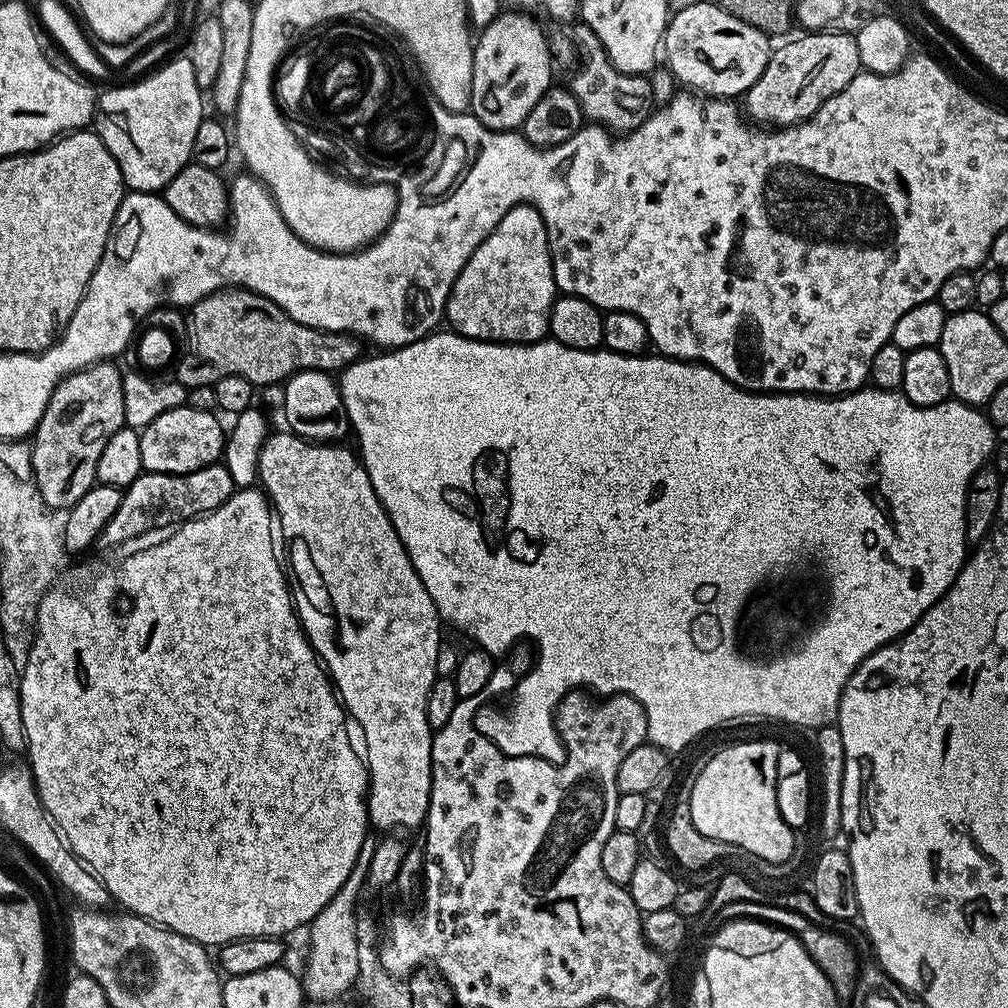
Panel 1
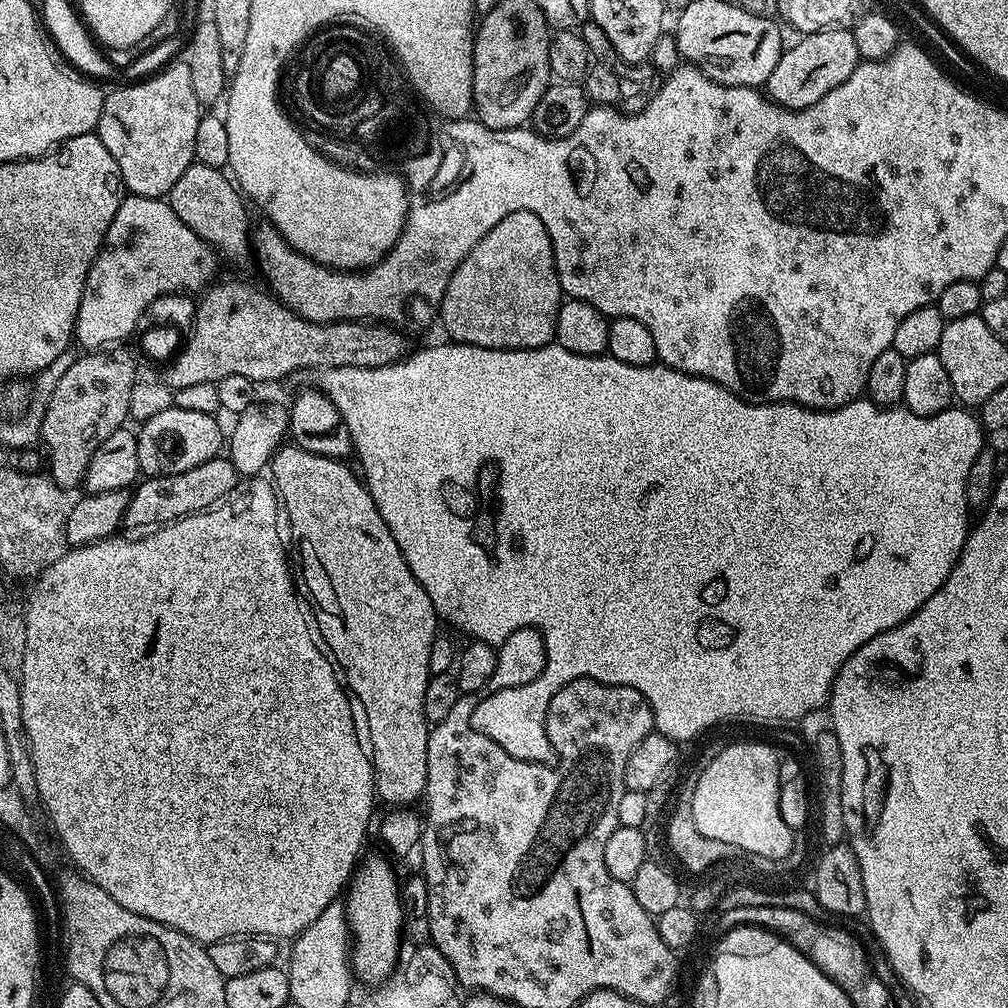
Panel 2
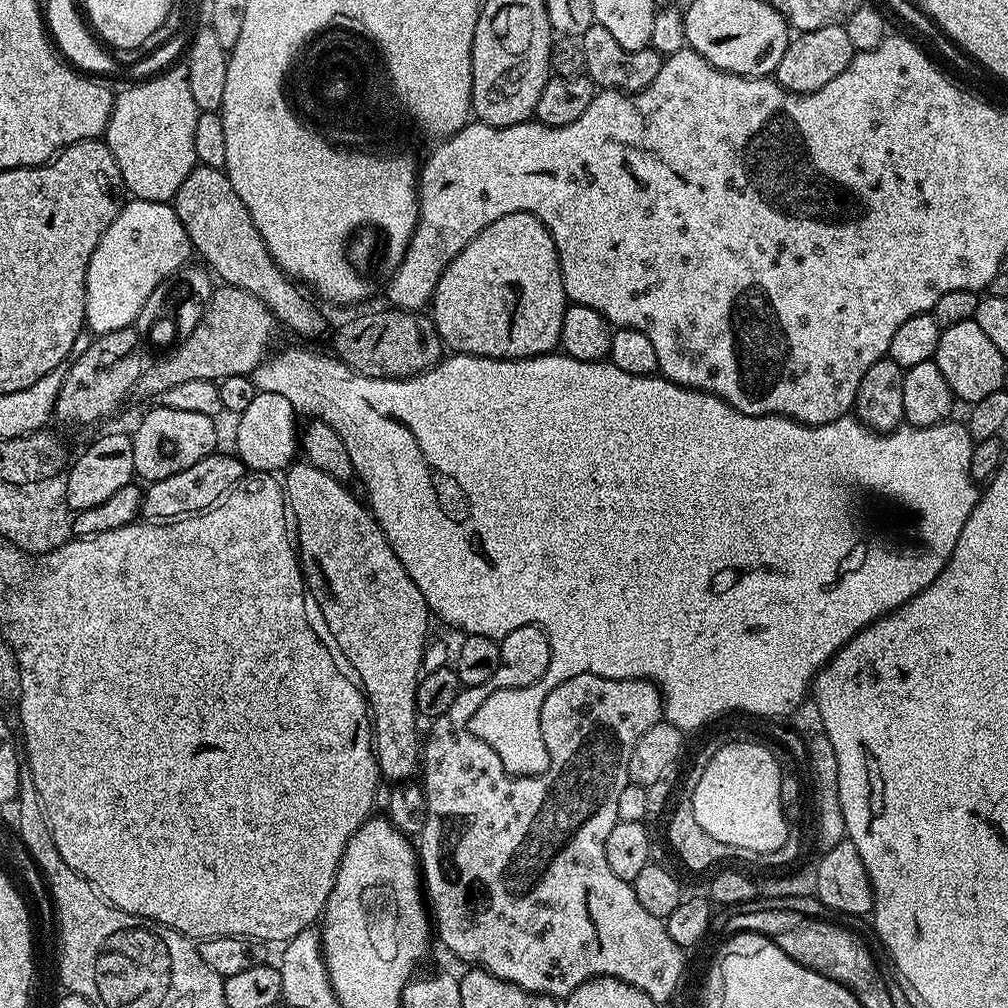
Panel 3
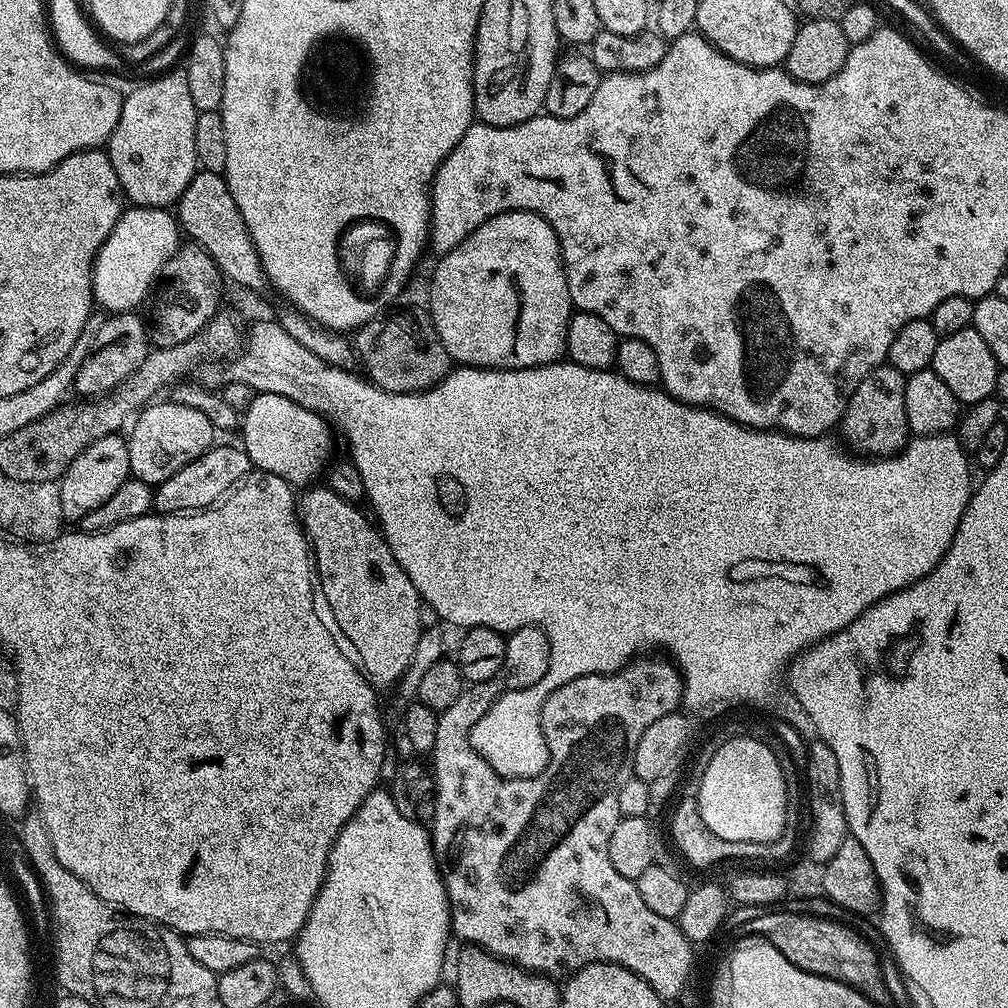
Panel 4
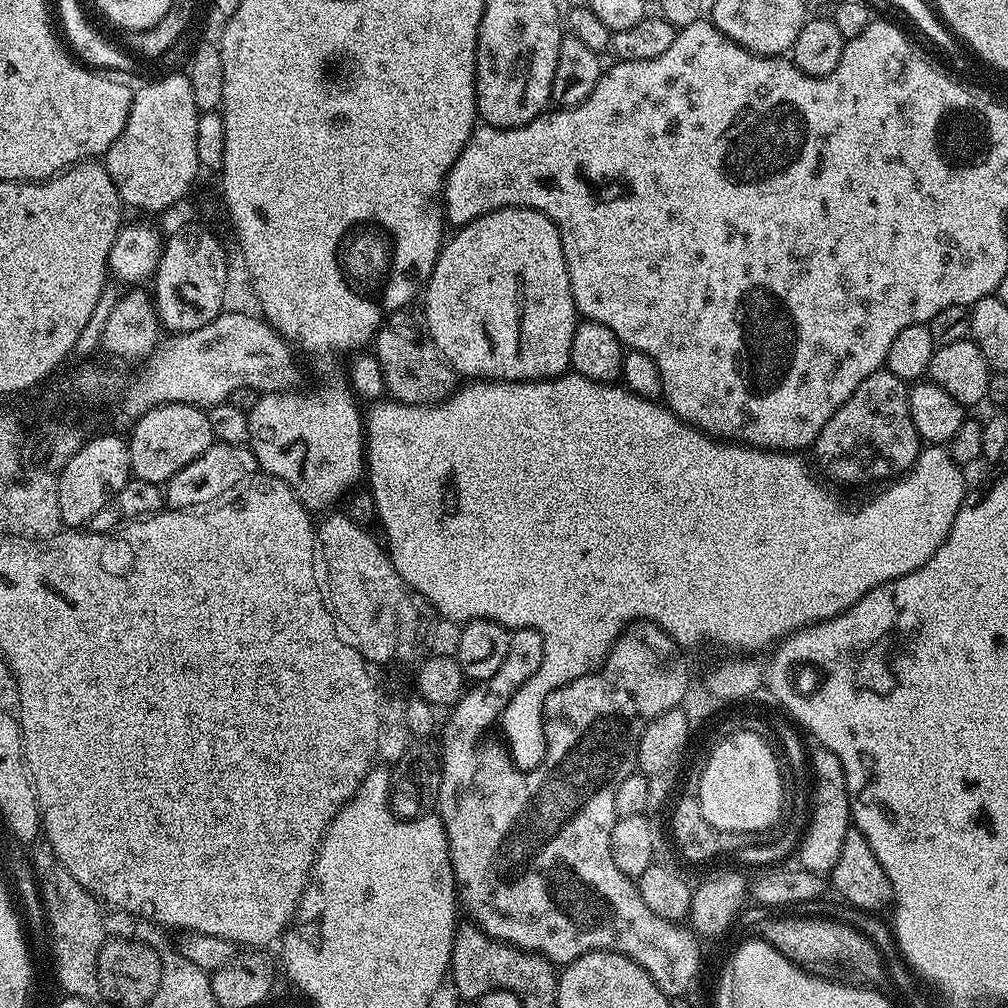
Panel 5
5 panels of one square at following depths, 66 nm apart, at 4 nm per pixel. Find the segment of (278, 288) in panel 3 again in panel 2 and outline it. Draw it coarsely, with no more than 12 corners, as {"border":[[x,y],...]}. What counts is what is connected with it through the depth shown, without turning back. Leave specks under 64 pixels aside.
{"border":[[192,163],[166,202],[221,257],[250,252],[246,200]]}

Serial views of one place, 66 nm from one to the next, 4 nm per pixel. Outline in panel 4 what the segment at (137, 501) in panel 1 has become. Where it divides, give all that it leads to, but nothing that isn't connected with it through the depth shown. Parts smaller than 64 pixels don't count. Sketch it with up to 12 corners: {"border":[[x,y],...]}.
{"border":[[213,446],[155,485],[160,514],[211,508],[253,471],[243,447]]}

